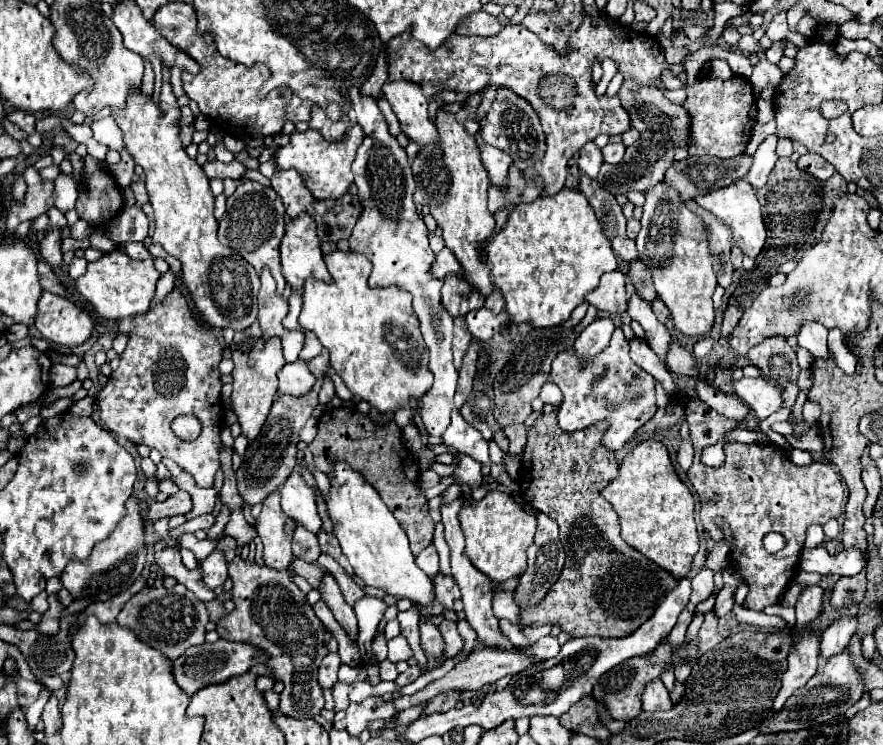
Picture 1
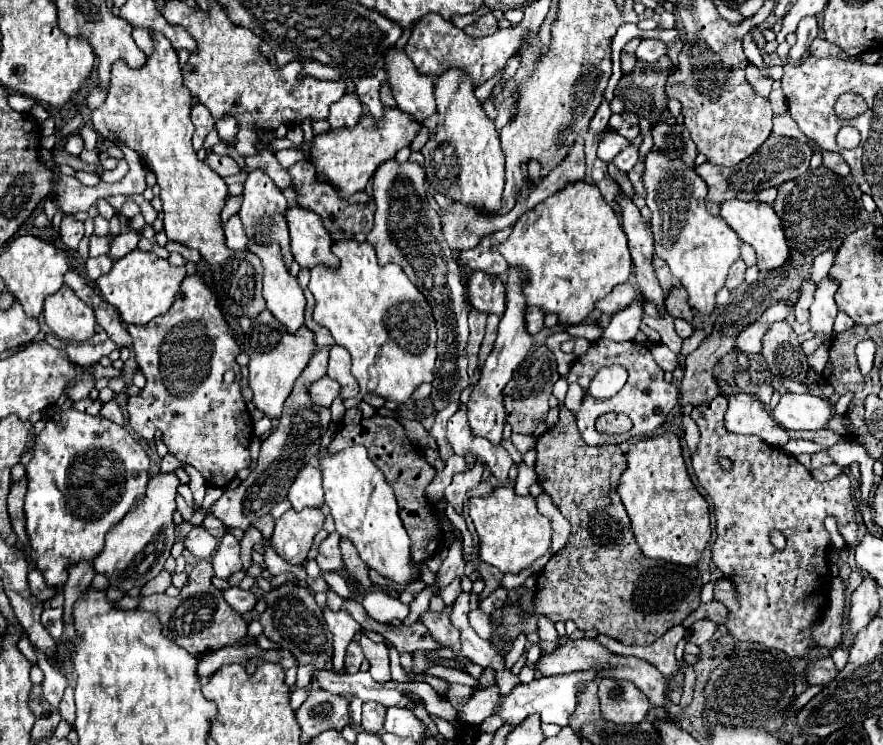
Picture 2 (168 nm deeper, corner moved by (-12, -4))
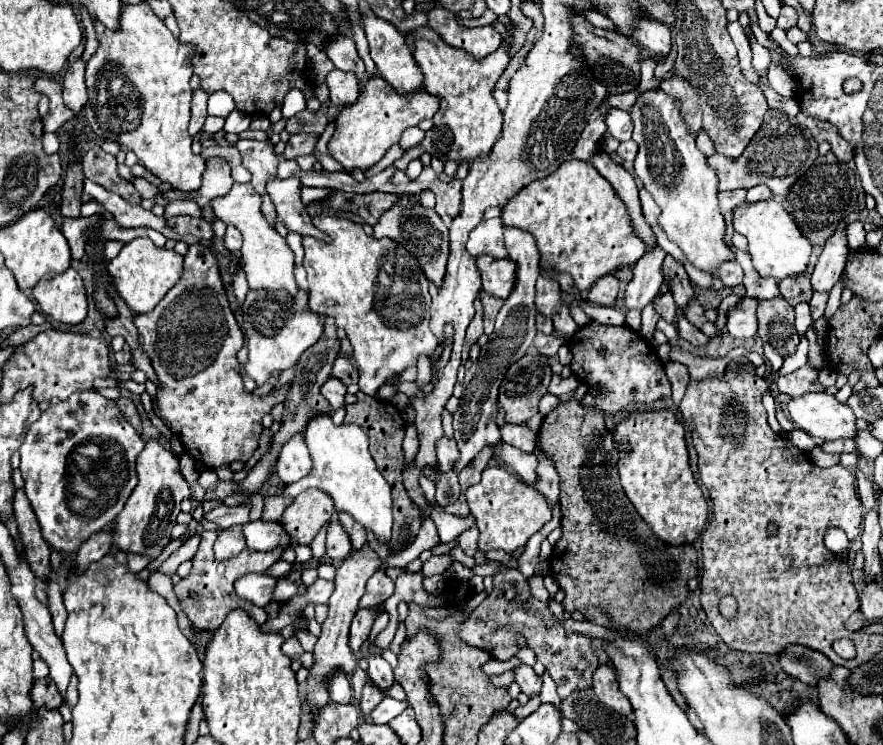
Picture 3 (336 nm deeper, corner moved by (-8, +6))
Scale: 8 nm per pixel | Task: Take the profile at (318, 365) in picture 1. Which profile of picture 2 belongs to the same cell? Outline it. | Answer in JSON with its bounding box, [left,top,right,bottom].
[207,345,359,531]

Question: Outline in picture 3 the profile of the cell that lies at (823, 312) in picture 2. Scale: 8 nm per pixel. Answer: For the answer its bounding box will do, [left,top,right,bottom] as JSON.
[811,221,849,291]

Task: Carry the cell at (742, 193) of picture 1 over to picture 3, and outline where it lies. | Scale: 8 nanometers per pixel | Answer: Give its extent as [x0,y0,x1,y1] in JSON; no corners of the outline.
[733,199,811,277]

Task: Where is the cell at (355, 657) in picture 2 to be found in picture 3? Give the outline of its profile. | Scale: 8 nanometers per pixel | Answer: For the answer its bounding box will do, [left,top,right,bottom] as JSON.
[349,605,381,653]

